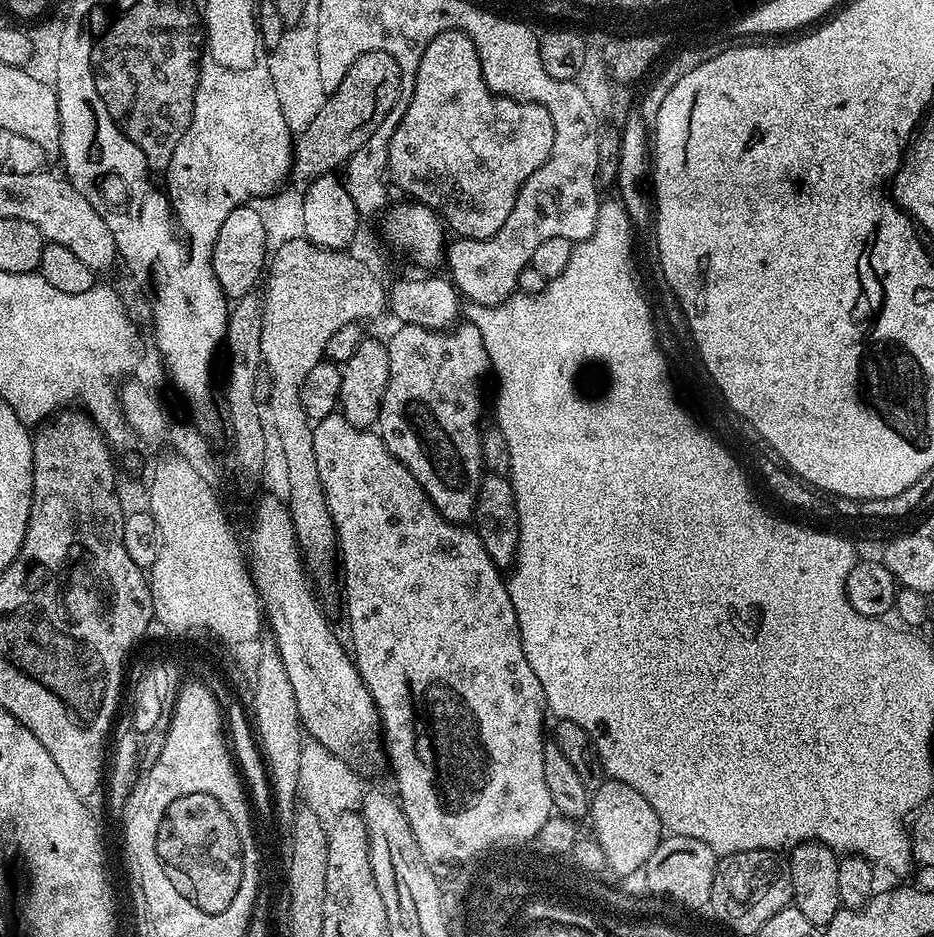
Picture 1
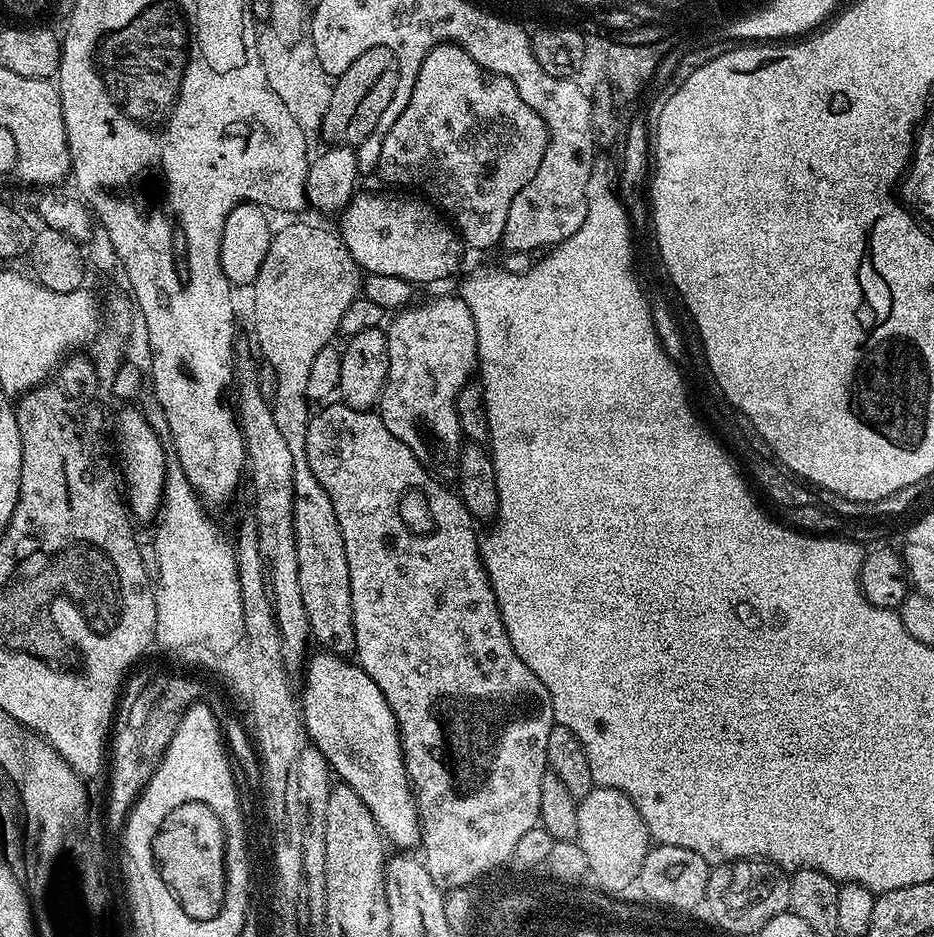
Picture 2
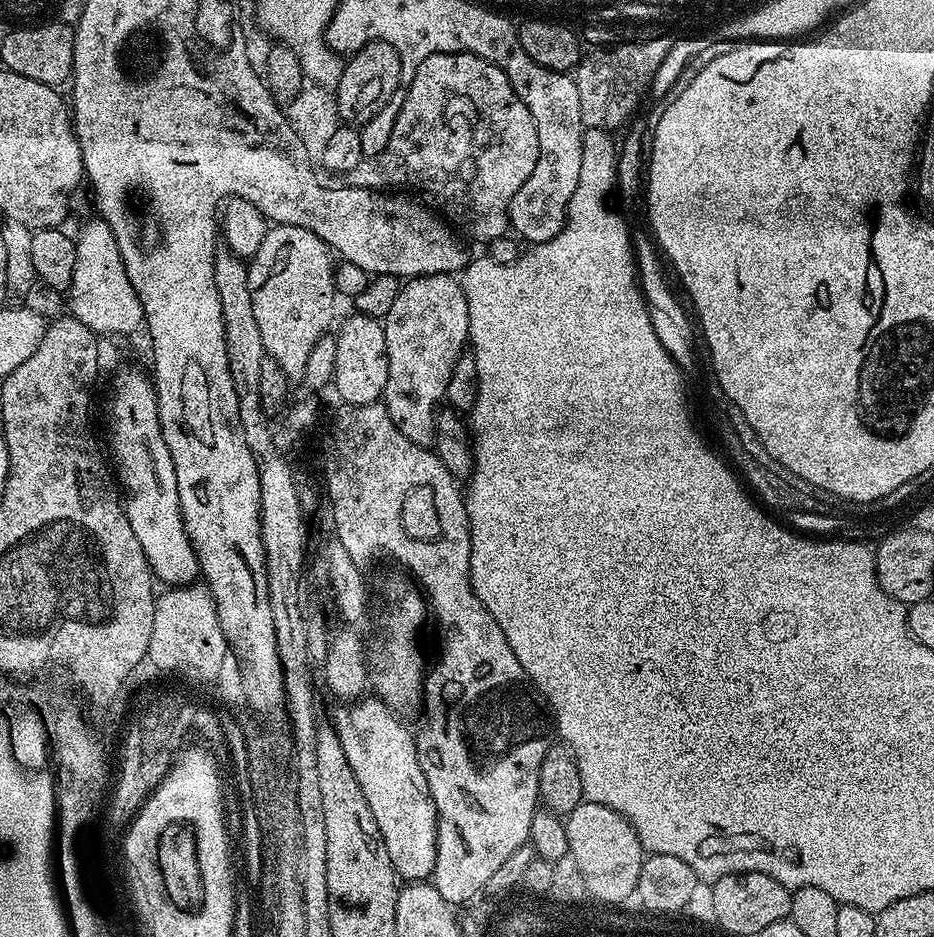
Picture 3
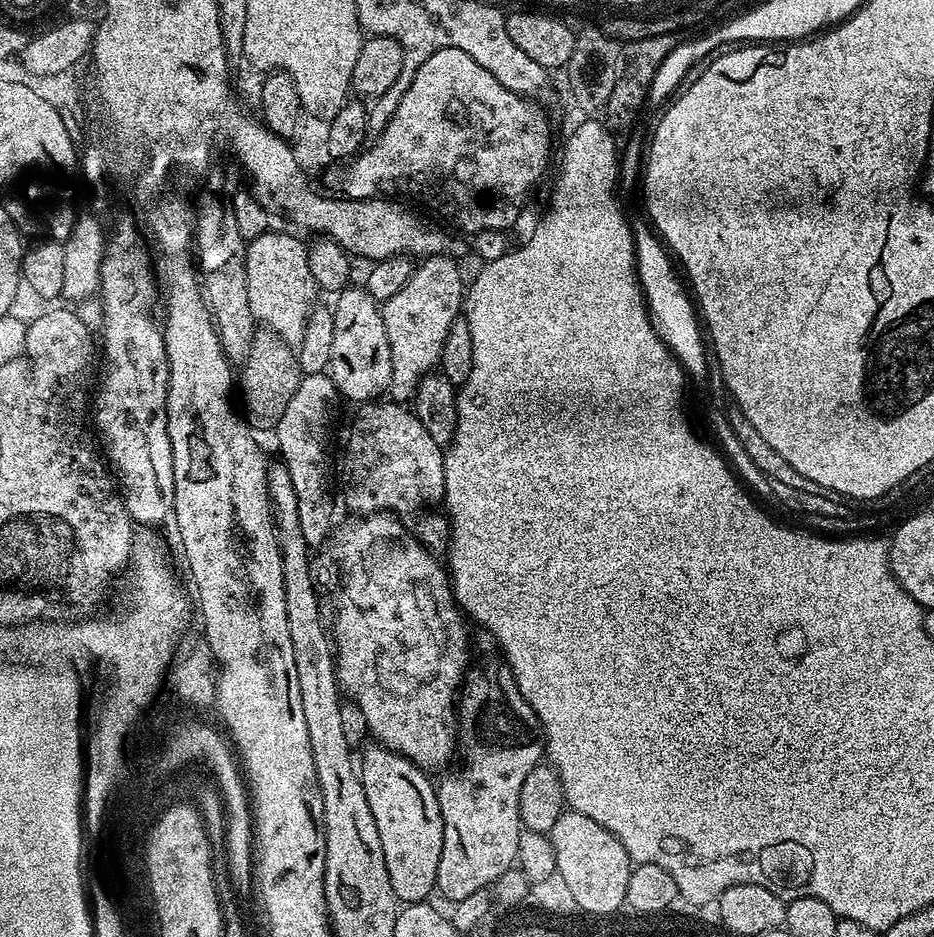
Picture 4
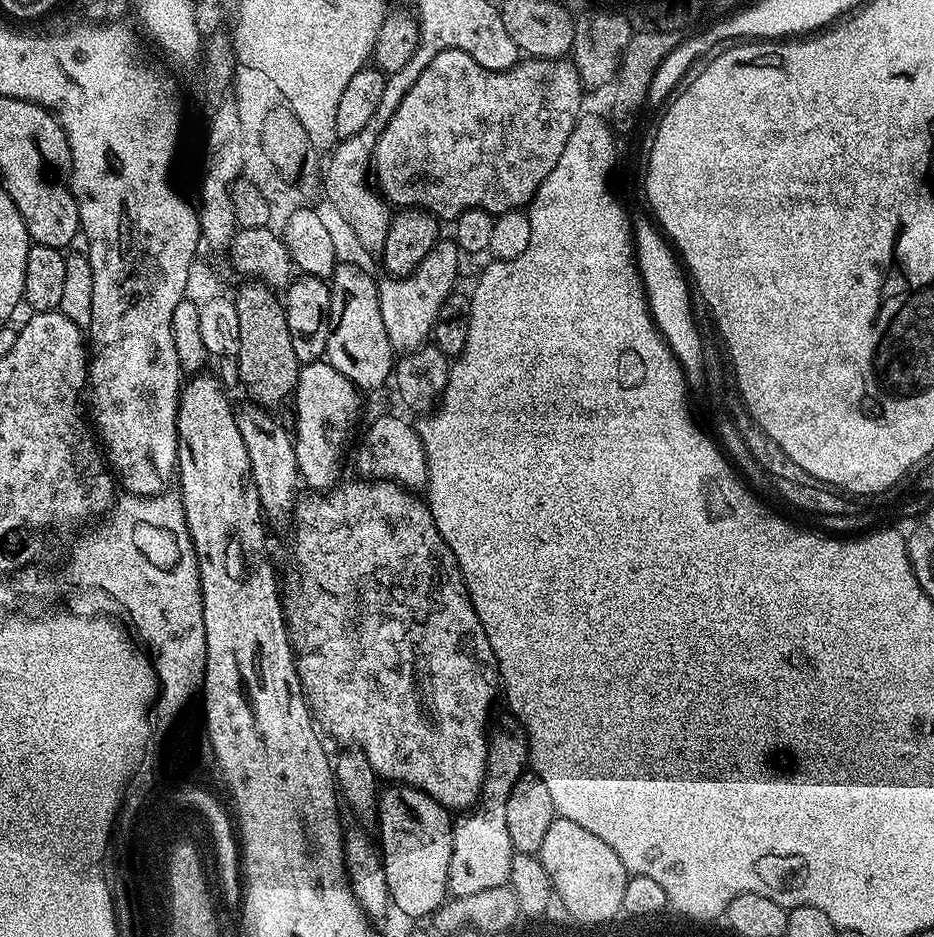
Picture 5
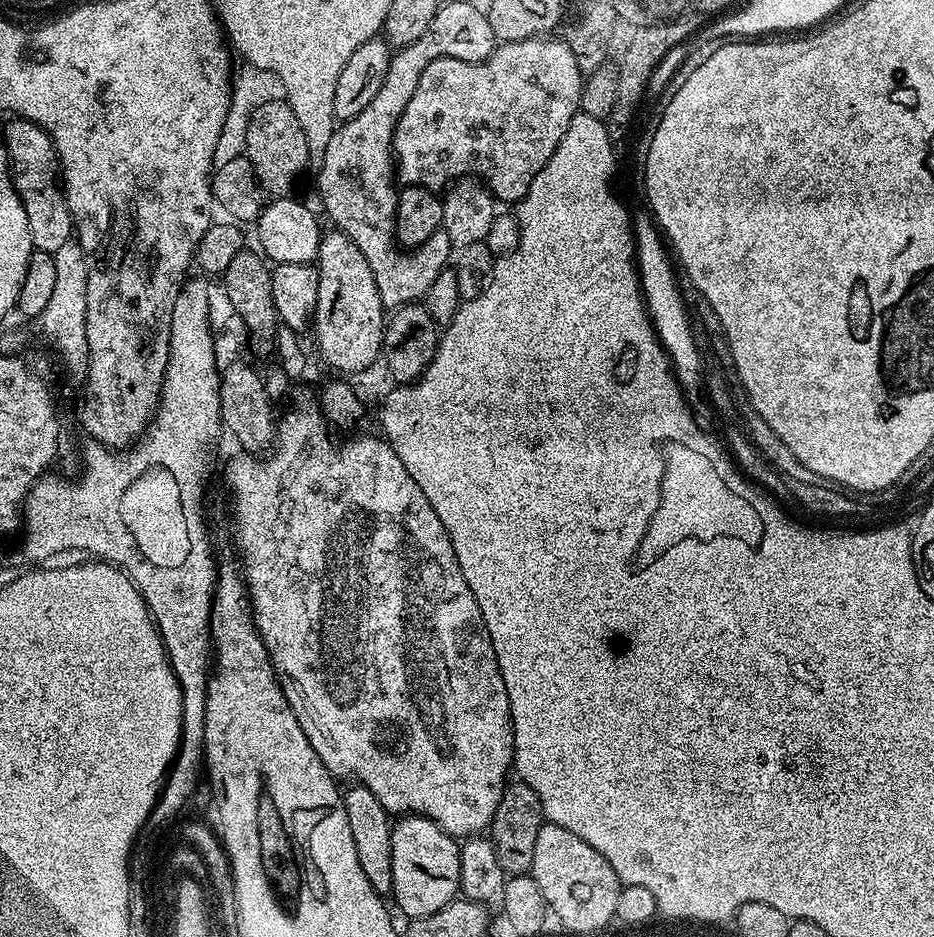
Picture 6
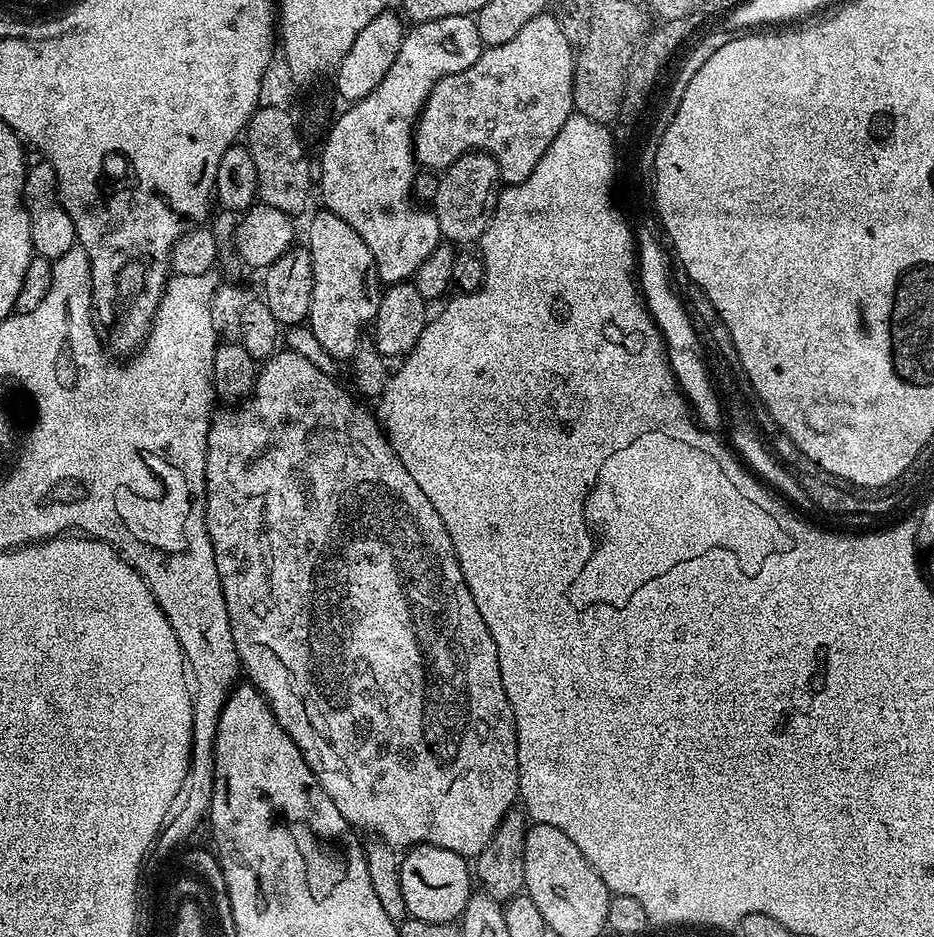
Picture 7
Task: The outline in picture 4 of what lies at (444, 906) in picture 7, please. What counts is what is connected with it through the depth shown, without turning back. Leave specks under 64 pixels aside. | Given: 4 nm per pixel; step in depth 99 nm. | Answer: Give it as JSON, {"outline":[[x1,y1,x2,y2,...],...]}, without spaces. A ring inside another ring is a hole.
{"outline":[[379,743,370,744,363,749,364,757,361,760,359,757,358,771,366,790,366,802,370,802,370,814,374,814,374,826,378,826,378,838,382,838,390,886,394,886,397,901,405,905,419,904,434,892,438,858,442,858,444,819,436,797,437,785,431,784,429,773,414,762]]}

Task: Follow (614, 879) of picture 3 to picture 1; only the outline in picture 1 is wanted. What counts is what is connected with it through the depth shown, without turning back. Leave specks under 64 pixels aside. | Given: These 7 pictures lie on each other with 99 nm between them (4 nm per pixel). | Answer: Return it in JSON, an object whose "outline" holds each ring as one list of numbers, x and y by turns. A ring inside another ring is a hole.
{"outline":[[611,778,605,779,596,797,596,829,600,831,600,844,604,844,604,853,608,860,616,864,620,876,626,876,644,861,644,856,652,853,652,844,659,845,662,839,662,825,654,806,630,786]]}

